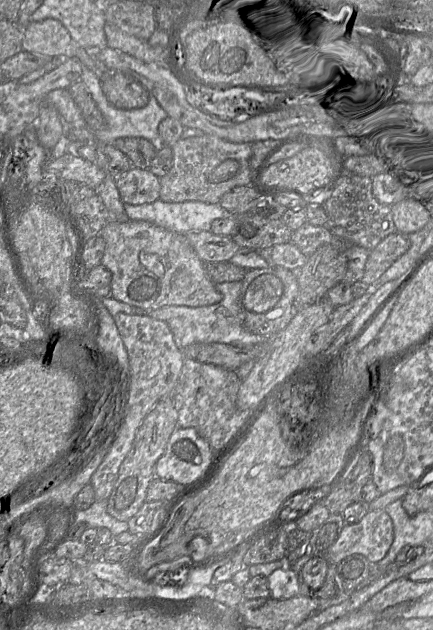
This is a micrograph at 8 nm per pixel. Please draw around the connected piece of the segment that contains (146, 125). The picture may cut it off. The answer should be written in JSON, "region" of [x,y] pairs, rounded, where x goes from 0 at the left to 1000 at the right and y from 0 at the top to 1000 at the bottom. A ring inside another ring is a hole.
{"region":[[[192,106],[189,117],[185,121],[185,129],[196,135],[206,148],[210,149],[215,159],[224,165],[224,170],[233,176],[238,186],[245,190],[245,203],[229,208],[215,208],[219,219],[226,225],[238,229],[259,229],[263,222],[286,217],[314,217],[333,219],[344,224],[367,219],[365,202],[367,197],[388,186],[383,176],[370,168],[363,157],[356,152],[344,154],[344,160],[337,168],[321,173],[273,173],[263,170],[245,156],[238,146],[229,121],[203,110]]]}

